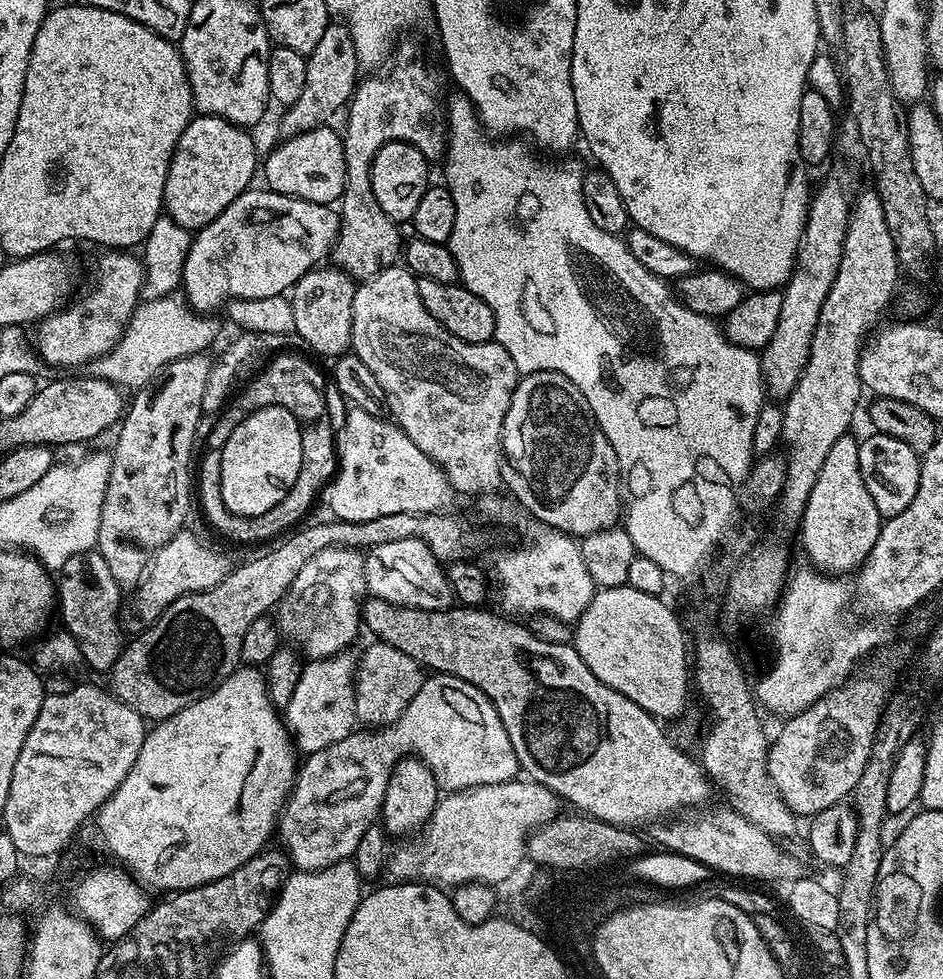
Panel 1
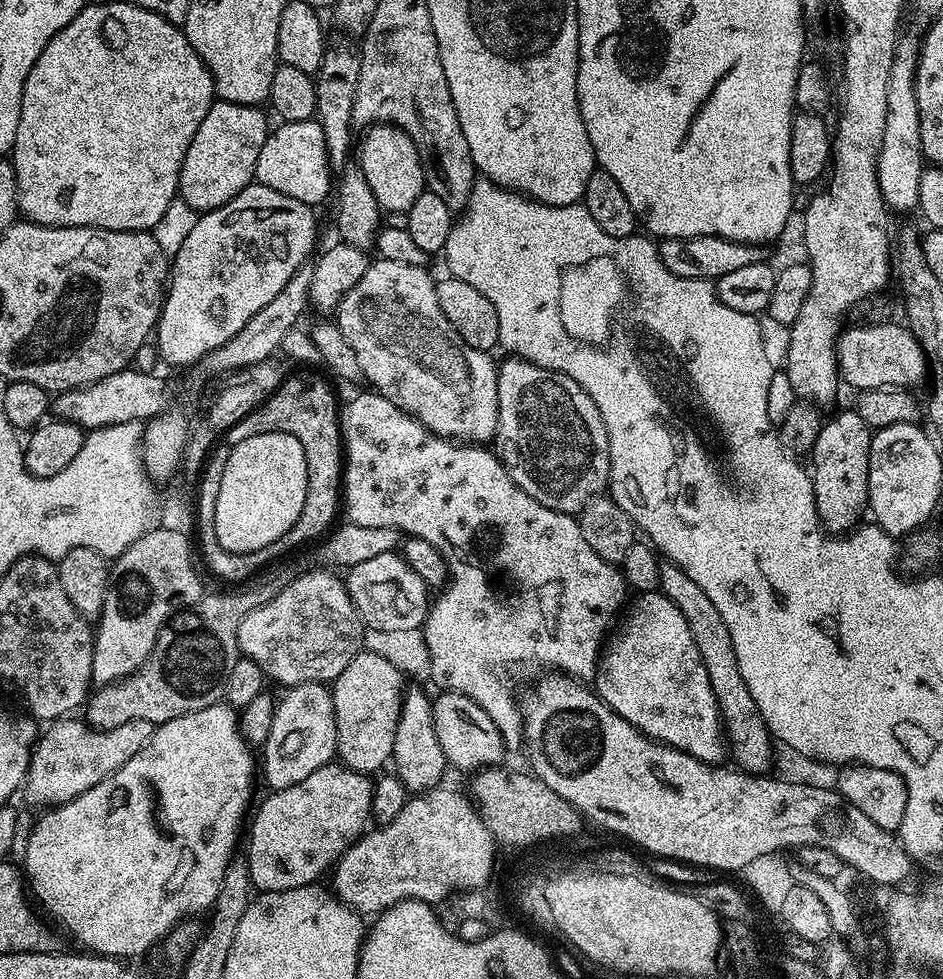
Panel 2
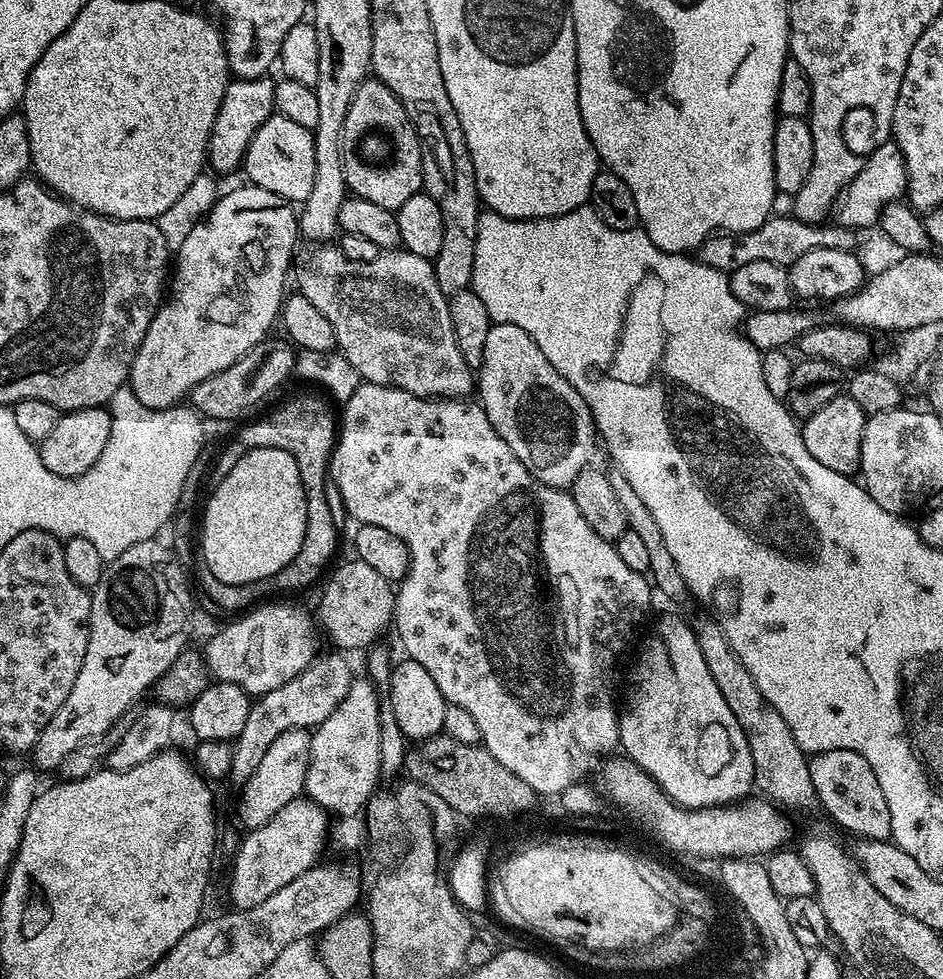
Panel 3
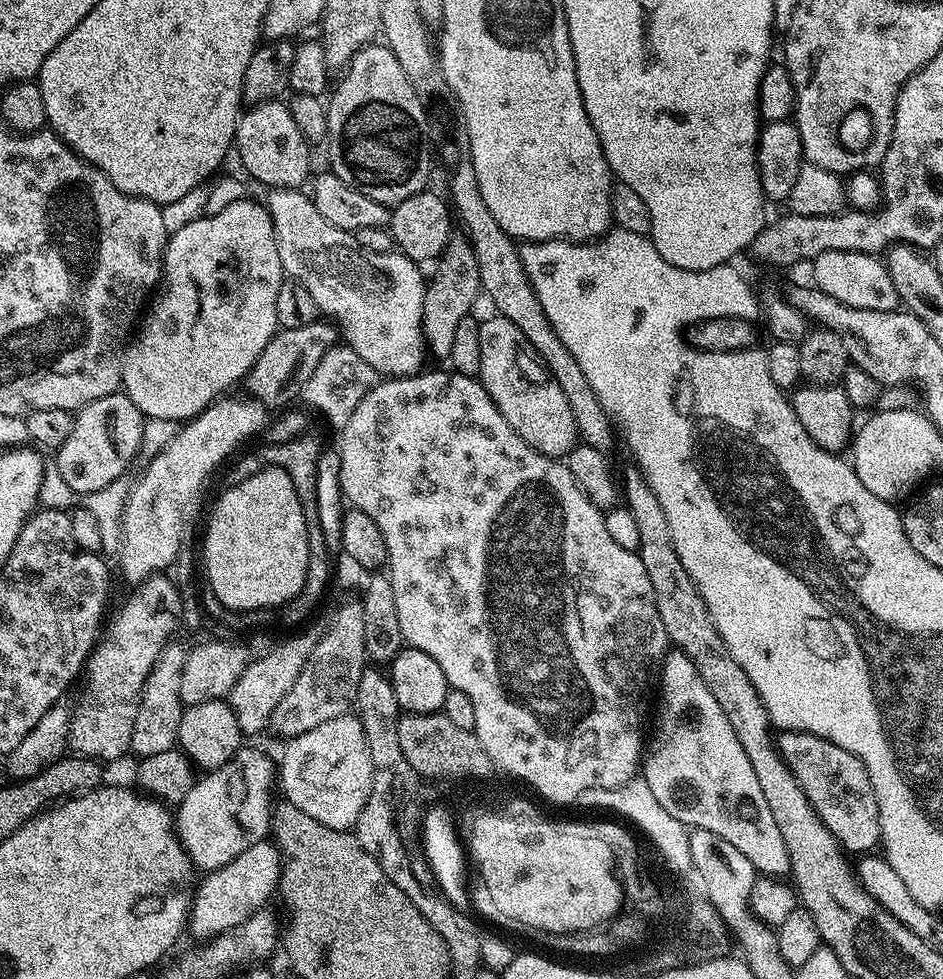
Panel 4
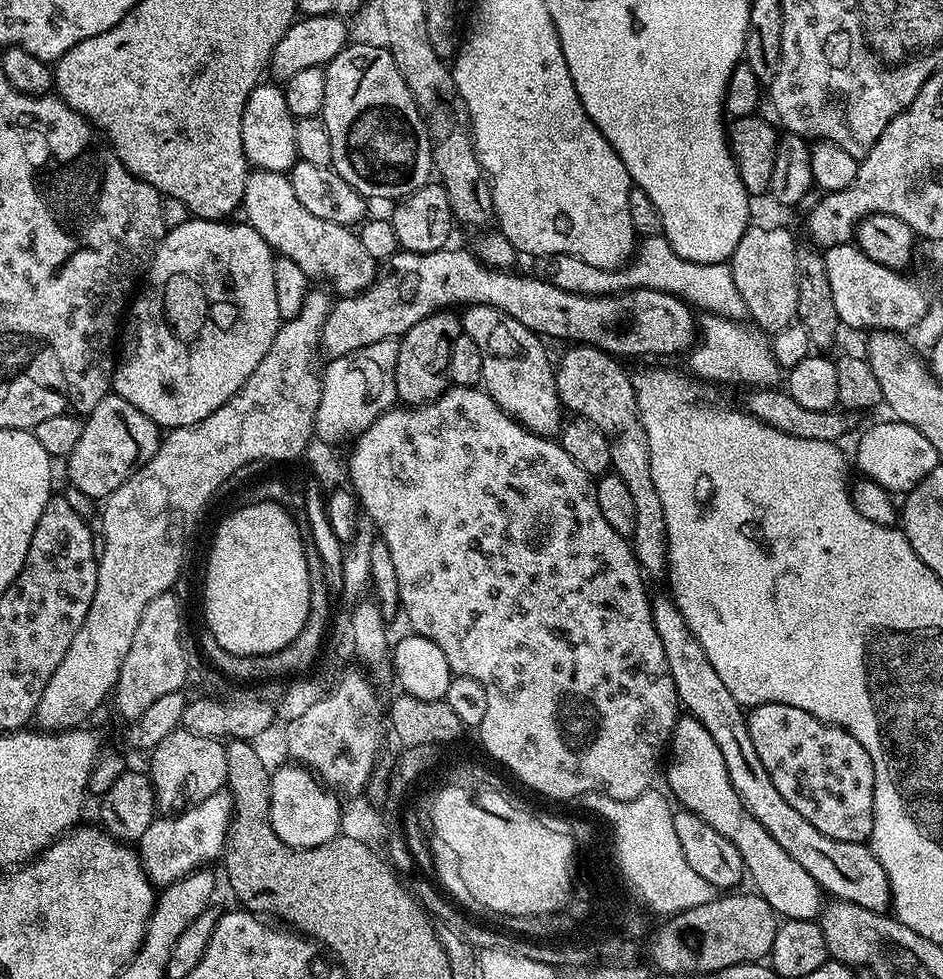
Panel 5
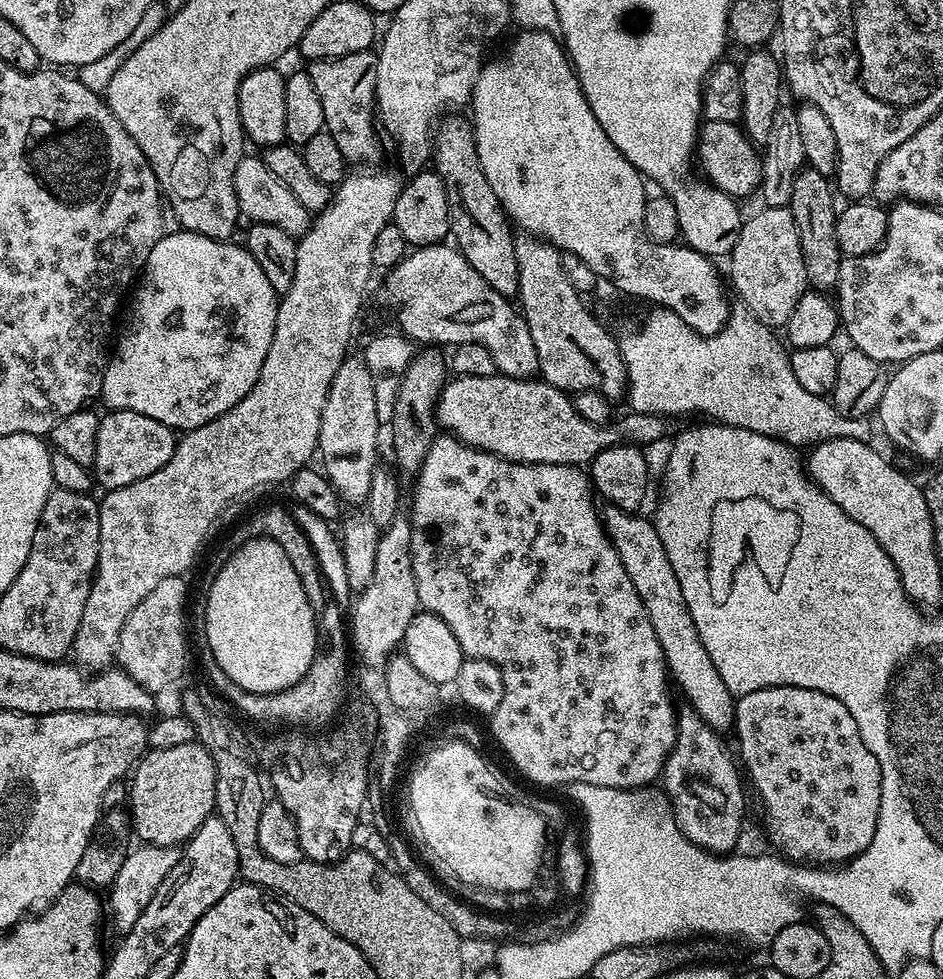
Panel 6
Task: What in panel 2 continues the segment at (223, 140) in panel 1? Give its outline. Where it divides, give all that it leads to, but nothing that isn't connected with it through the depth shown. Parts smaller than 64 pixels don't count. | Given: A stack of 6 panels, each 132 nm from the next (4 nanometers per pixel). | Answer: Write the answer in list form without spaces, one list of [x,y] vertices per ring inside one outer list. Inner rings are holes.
[[[217,99],[209,103],[206,118],[200,120],[198,134],[192,136],[190,150],[184,152],[184,161],[178,169],[178,196],[185,200],[196,213],[203,214],[230,202],[243,188],[253,183],[258,162],[258,150],[266,142],[270,123],[264,117],[263,107],[254,104],[235,104]]]

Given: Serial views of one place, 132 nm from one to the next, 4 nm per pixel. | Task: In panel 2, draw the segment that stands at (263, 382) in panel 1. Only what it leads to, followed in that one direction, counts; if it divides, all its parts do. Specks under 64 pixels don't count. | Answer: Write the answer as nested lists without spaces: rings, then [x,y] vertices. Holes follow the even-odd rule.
[[[292,374],[288,376],[286,380],[284,380],[277,389],[265,398],[252,412],[246,414],[242,419],[231,429],[229,429],[230,433],[232,434],[232,440],[238,440],[242,442],[242,438],[250,438],[254,434],[266,434],[267,432],[289,432],[290,434],[294,434],[294,438],[298,438],[302,442],[302,450],[306,454],[306,470],[308,471],[308,485],[306,486],[306,502],[302,506],[302,514],[298,518],[298,522],[294,522],[294,526],[291,530],[288,531],[282,538],[278,538],[273,544],[267,548],[266,551],[263,552],[246,552],[243,554],[237,554],[235,552],[227,552],[224,547],[220,545],[218,542],[218,538],[216,537],[216,531],[214,530],[214,522],[212,519],[214,518],[214,510],[216,509],[216,503],[218,502],[218,486],[220,485],[220,477],[218,475],[217,469],[214,467],[209,468],[205,467],[203,469],[202,475],[199,477],[198,480],[198,487],[200,486],[200,493],[197,494],[196,498],[194,497],[194,517],[195,517],[195,527],[198,529],[198,534],[200,530],[200,544],[204,547],[204,556],[208,559],[208,568],[210,571],[213,572],[214,575],[217,576],[220,580],[244,580],[247,576],[252,576],[256,572],[256,567],[259,564],[264,564],[268,560],[268,555],[272,556],[280,556],[283,552],[288,552],[291,548],[296,548],[299,544],[308,544],[311,540],[319,541],[321,537],[325,535],[333,527],[334,521],[332,519],[336,516],[336,511],[339,513],[342,508],[342,416],[341,413],[338,411],[338,404],[336,408],[336,396],[332,393],[332,388],[330,385],[327,384],[324,380],[315,380],[312,376],[297,376],[297,374]]]

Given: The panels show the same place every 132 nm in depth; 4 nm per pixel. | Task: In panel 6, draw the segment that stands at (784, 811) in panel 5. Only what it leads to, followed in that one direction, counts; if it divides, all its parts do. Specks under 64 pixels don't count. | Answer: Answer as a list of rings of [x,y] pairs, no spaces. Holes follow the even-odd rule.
[[[605,507],[602,512],[604,531],[612,540],[614,550],[618,550],[618,558],[622,558],[622,566],[626,566],[626,574],[630,574],[630,582],[634,582],[634,590],[638,590],[638,598],[642,598],[642,606],[646,606],[646,614],[650,614],[650,626],[654,626],[654,634],[658,634],[658,642],[662,646],[664,663],[668,665],[668,675],[680,686],[688,698],[687,703],[702,717],[705,722],[717,730],[731,729],[736,723],[736,700],[732,691],[722,682],[722,674],[718,674],[718,666],[706,654],[706,646],[698,638],[698,626],[694,626],[694,618],[690,618],[690,606],[686,606],[686,598],[682,595],[682,586],[678,586],[678,574],[674,574],[674,566],[670,566],[670,558],[666,558],[666,546],[662,546],[662,538],[658,538],[658,530],[651,519],[643,520],[643,515],[635,512],[624,512],[620,508]]]

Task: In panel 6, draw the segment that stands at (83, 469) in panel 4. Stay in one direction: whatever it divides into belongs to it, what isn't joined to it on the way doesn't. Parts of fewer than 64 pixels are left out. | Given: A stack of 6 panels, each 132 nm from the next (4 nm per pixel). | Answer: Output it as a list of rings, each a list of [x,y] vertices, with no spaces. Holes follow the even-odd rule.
[[[121,408],[109,411],[100,416],[98,426],[98,446],[94,449],[94,462],[91,471],[94,480],[101,489],[111,490],[130,486],[130,482],[138,482],[138,478],[146,478],[146,474],[154,474],[154,470],[162,470],[176,449],[177,433],[162,422],[154,422],[154,418],[146,418],[146,414],[138,414]]]

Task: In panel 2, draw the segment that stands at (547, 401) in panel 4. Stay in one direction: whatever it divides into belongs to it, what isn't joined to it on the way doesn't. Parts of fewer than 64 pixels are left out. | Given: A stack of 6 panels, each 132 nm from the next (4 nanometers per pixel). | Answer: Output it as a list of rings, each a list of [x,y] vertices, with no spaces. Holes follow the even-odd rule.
[[[504,358],[500,360],[498,374],[498,426],[494,437],[494,448],[503,462],[512,481],[530,498],[542,506],[550,506],[555,512],[579,513],[584,503],[601,495],[609,487],[610,450],[606,426],[598,406],[570,378],[561,372],[540,368],[528,360]]]

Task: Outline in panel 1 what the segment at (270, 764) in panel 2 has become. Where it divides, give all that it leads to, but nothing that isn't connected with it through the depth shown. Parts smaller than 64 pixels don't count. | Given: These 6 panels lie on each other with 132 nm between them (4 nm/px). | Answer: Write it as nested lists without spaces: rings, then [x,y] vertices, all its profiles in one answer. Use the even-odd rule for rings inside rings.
[[[341,650],[324,660],[308,660],[301,667],[298,687],[290,697],[290,702],[282,709],[282,719],[301,753],[326,750],[326,746],[342,742],[342,738],[346,738],[357,727],[357,661],[353,657],[351,660],[348,655],[347,651]]]

